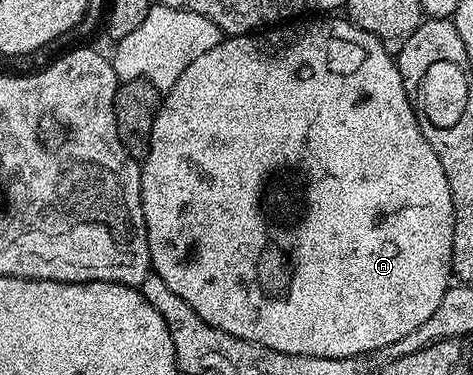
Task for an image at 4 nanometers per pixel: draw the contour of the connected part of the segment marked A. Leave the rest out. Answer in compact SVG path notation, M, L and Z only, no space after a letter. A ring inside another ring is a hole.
M303 18L298 22L283 22L278 26L268 27L245 36L228 36L220 39L213 50L200 54L194 62L189 62L186 70L181 70L181 78L173 82L173 86L162 97L159 113L153 122L153 134L149 142L147 157L141 162L141 198L143 199L143 217L147 227L147 241L153 272L160 276L161 281L169 286L173 293L183 298L188 306L196 311L205 323L223 330L237 338L248 339L249 342L260 343L272 350L284 351L285 354L316 356L327 359L363 358L366 352L379 352L382 348L391 348L394 344L403 344L417 326L421 326L441 306L441 298L445 298L447 289L452 287L453 273L451 259L453 258L453 198L449 190L449 182L445 178L445 170L441 170L441 162L437 162L437 154L433 154L433 146L421 134L421 126L415 117L413 106L405 94L403 79L399 73L396 57L381 46L381 42L373 34L361 30L346 18L340 20L315 20L319 18Z

